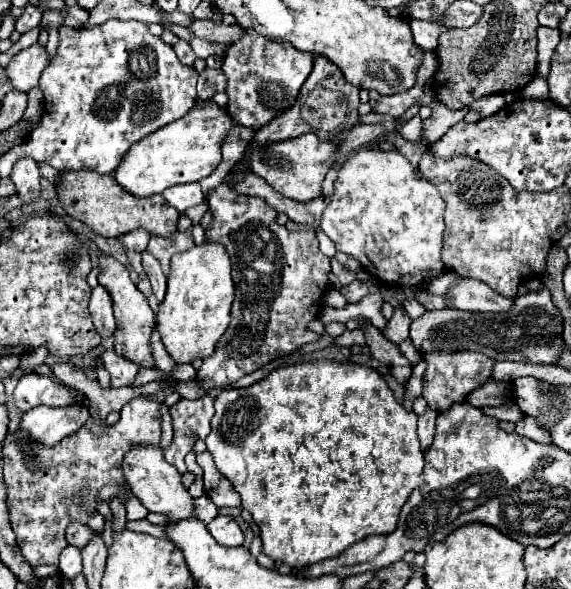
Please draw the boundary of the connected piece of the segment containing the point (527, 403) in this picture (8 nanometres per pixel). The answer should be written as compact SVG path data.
M520 377L512 383L514 397L524 415L536 417L542 409L548 409L550 397L540 393L540 381L536 377Z

